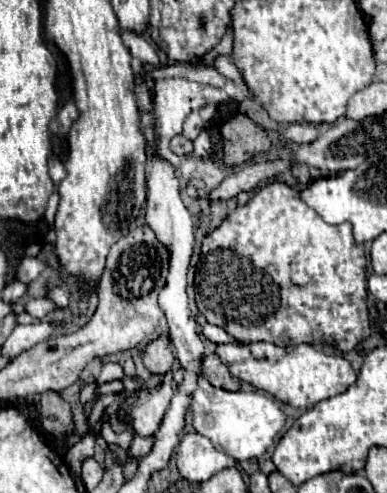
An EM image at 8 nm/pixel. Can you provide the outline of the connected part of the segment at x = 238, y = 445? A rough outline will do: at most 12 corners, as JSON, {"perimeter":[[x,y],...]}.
{"perimeter":[[204,377],[194,429],[236,461],[260,457],[286,415],[258,391]]}

